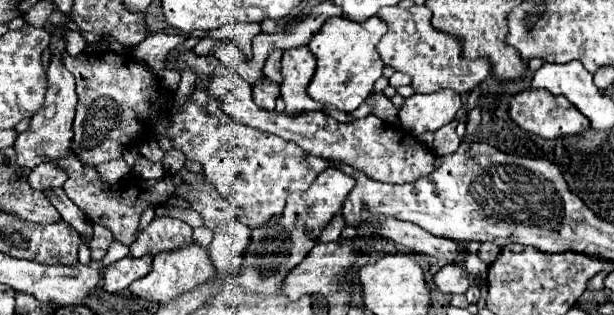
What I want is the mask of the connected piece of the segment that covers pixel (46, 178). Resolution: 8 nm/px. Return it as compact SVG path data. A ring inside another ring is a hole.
M54 160L38 164L36 168L30 170L30 176L28 176L28 182L34 190L48 190L54 186L62 186L66 180L68 180L66 172L60 170L58 162Z

